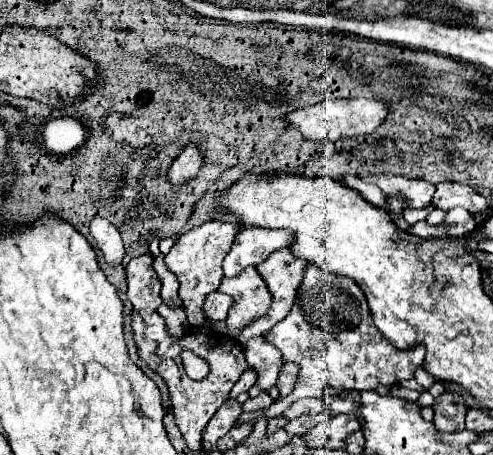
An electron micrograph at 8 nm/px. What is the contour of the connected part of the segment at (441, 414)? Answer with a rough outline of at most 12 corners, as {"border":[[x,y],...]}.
{"border":[[447,389],[433,405],[441,433],[465,429],[463,397]]}

